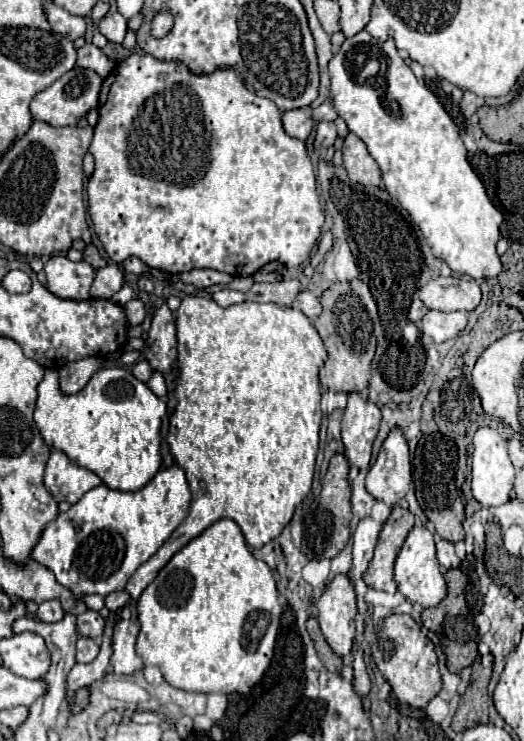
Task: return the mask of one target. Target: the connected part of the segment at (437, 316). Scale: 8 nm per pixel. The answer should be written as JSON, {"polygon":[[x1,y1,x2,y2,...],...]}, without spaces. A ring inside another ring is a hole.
{"polygon":[[428,310,418,326,424,336,430,336,434,342,444,342,456,338,466,328,466,322,468,322,468,312,464,310,450,312,450,314]]}

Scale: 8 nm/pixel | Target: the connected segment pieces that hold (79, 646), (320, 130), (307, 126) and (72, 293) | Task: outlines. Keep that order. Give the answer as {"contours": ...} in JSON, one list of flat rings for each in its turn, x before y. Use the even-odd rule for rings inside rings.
{"contours":[[[78,638,76,642,76,662,92,662,100,652,100,644,92,638]],[[320,122,318,128,316,128,316,138,314,138,316,146,318,148,328,148,328,146,334,144,334,140,336,140,336,126,334,126,334,122]],[[296,108,282,114,282,126,288,136,294,136,304,142,314,128,314,120,310,118,308,108]],[[52,256,46,264,44,264,44,272,48,278,48,290,60,298,68,298,68,300,86,300,90,298,88,290,90,284,94,280,96,270,80,260,80,262,72,262,66,256]]]}

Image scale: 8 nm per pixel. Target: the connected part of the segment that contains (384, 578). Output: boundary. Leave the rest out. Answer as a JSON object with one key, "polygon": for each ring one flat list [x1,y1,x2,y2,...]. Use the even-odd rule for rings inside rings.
{"polygon":[[394,506,388,522,380,532,380,540,374,558,364,574,364,582,374,590,384,590,388,594,396,592,394,582,394,560,414,526,414,514,408,508]]}

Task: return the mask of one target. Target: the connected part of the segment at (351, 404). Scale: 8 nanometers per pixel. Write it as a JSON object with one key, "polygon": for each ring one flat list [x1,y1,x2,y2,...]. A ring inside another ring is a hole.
{"polygon":[[350,392,342,416,342,442,352,466,364,470,370,464,372,442,380,428,380,408,360,392]]}

